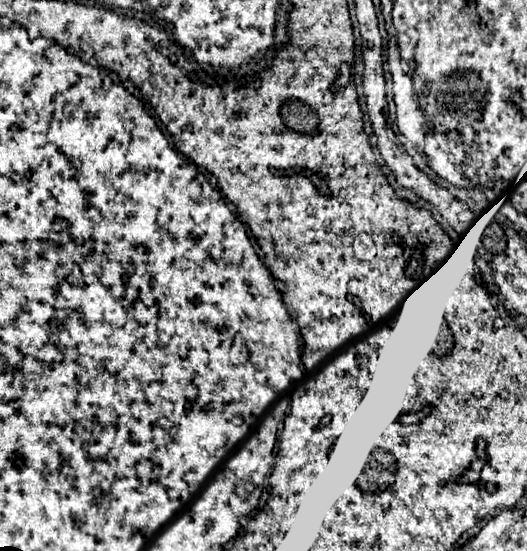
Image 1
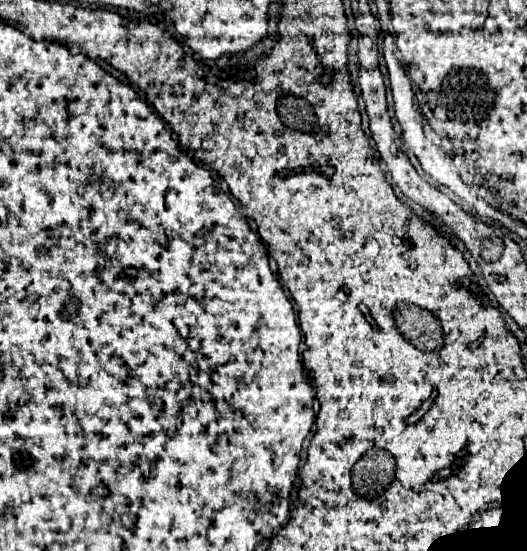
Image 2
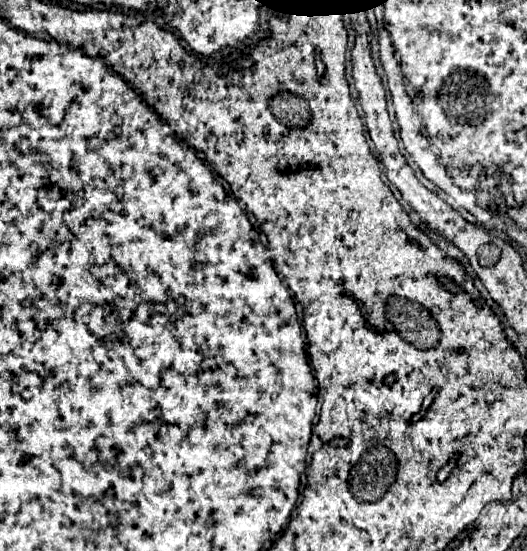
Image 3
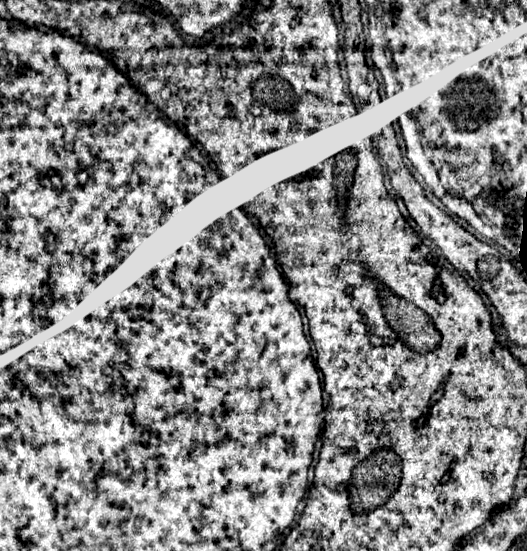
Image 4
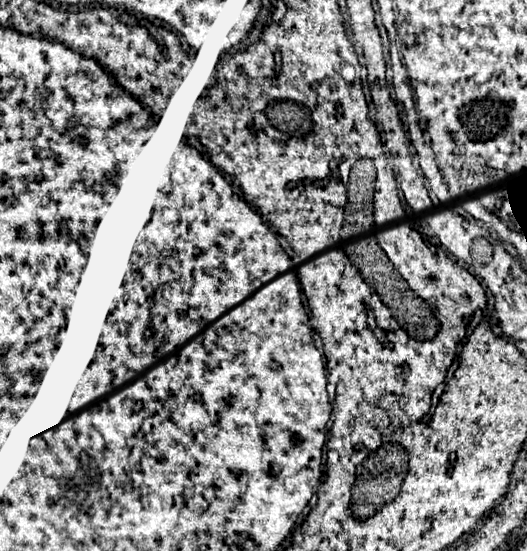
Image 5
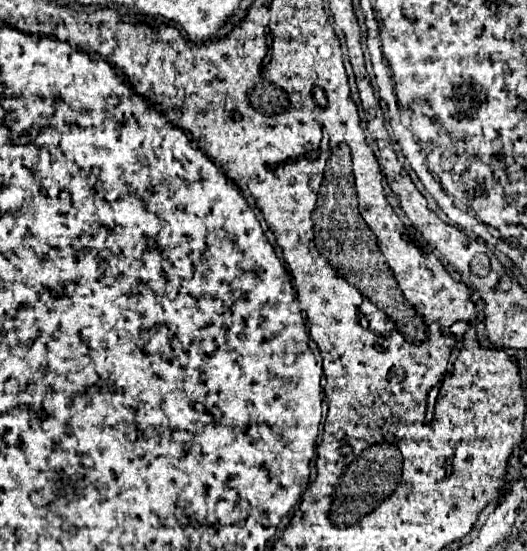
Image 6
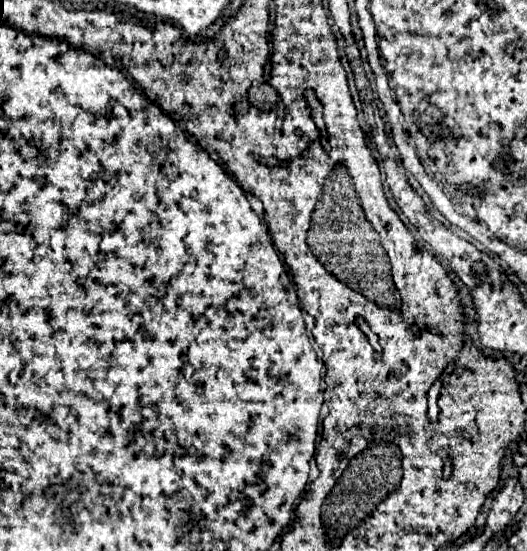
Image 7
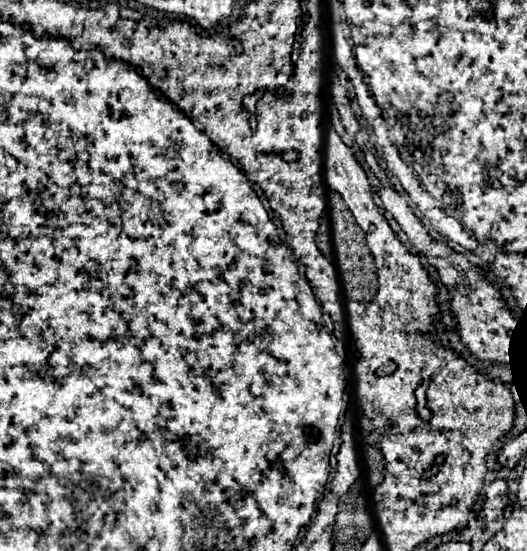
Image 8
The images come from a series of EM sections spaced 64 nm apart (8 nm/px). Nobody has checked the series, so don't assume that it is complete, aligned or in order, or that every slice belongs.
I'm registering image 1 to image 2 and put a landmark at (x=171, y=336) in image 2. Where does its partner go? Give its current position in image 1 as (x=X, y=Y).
(x=171, y=338)

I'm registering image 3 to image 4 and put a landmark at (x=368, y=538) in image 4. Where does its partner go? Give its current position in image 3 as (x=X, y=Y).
(x=365, y=533)

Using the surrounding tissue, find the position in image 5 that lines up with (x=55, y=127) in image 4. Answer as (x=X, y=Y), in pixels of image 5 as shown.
(x=45, y=133)

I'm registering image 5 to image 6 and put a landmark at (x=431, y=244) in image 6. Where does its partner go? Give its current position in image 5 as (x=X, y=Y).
(x=432, y=233)

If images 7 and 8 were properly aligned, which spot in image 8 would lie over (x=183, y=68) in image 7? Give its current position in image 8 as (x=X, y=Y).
(x=198, y=66)

